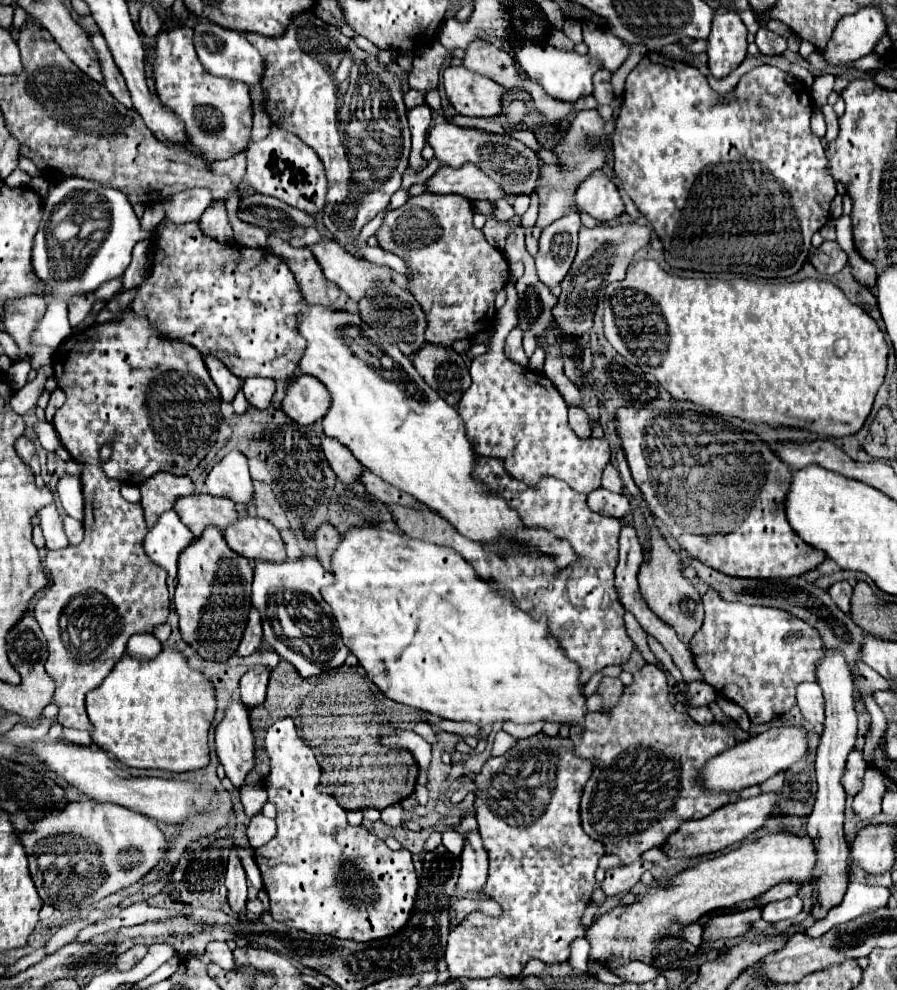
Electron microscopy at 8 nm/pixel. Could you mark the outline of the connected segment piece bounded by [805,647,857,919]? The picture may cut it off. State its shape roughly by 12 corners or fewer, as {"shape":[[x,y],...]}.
{"shape":[[841,651],[815,663],[825,695],[817,797],[813,917],[849,885],[841,777],[857,739],[855,687]]}

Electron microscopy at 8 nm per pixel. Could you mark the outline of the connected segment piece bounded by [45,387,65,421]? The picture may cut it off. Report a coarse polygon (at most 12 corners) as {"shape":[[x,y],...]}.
{"shape":[[59,387],[51,393],[45,409],[47,421],[65,403],[65,393]]}

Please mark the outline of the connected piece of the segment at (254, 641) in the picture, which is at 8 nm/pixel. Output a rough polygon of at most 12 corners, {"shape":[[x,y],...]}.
{"shape":[[253,609],[237,655],[251,655],[261,645],[261,617]]}

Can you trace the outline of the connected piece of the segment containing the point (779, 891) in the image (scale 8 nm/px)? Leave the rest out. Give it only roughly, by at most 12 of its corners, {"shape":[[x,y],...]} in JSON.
{"shape":[[781,883],[757,897],[757,903],[793,897],[799,887],[795,883]]}

